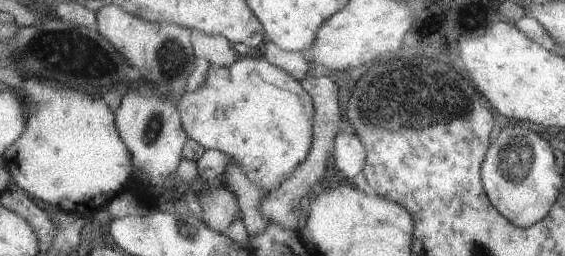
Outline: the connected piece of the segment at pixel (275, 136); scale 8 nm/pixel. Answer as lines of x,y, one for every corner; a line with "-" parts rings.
242,56
232,66
211,65
205,83
177,102
181,119
189,138
206,150
226,153
247,177
267,193
277,191
307,157
312,138
313,106
300,83
282,67
262,56

